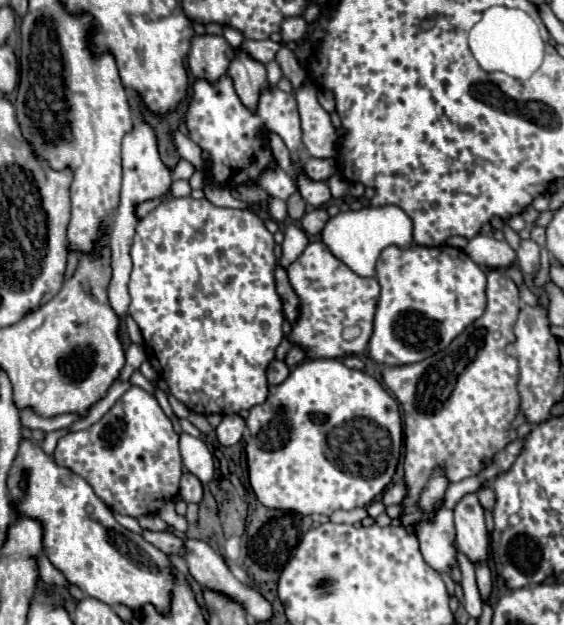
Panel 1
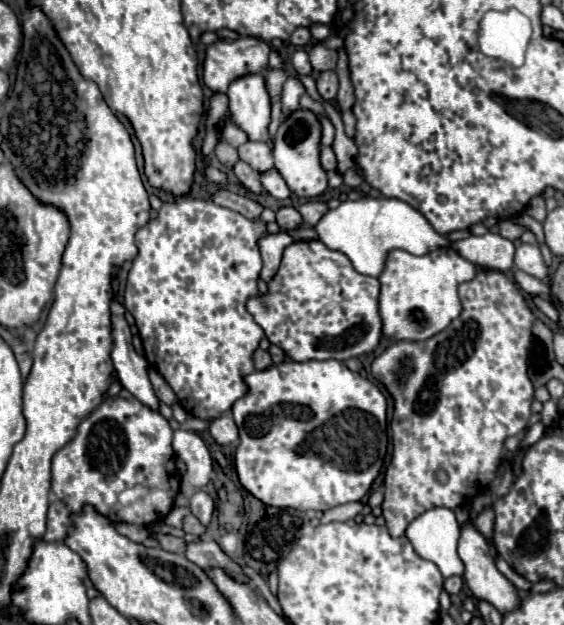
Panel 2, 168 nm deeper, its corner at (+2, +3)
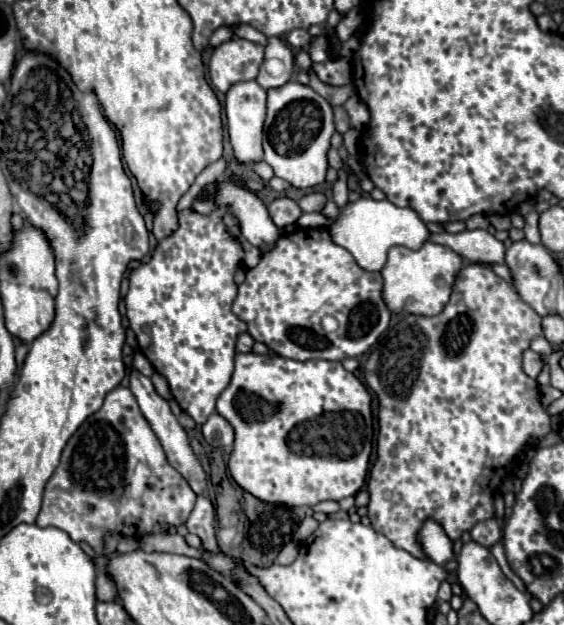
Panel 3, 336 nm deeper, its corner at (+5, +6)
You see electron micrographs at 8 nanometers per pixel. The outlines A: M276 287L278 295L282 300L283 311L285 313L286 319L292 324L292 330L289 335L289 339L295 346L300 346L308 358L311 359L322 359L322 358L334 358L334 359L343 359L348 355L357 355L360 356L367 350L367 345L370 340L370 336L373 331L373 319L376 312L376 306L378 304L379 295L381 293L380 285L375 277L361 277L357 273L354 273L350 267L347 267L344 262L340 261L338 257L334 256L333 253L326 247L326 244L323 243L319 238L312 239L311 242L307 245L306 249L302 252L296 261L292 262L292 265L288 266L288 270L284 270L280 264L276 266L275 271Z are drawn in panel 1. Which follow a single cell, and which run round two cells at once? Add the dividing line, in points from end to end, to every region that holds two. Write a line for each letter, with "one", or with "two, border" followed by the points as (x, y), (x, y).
A: two, border (287, 270), (286, 274), (289, 283), (299, 299), (299, 315), (293, 324)

